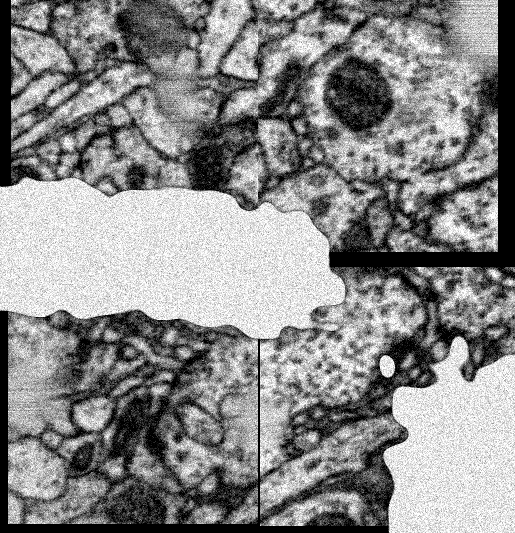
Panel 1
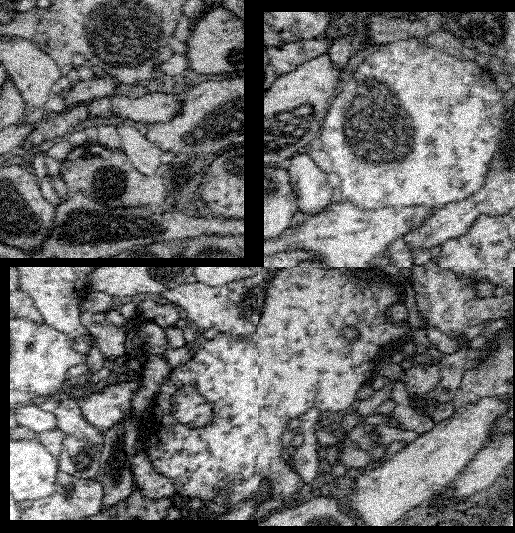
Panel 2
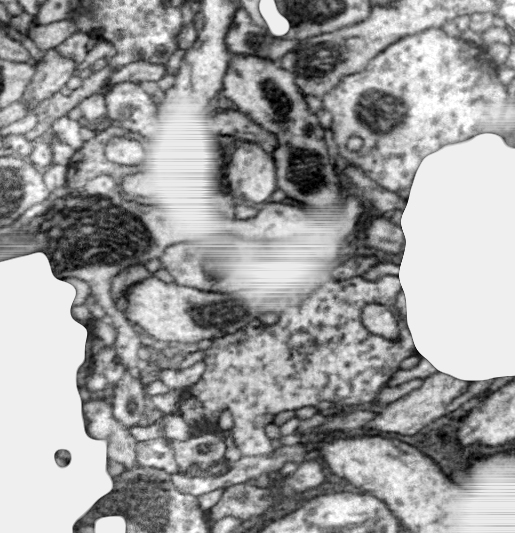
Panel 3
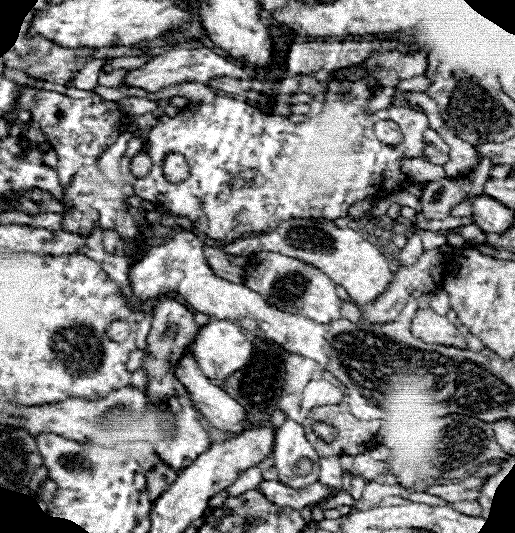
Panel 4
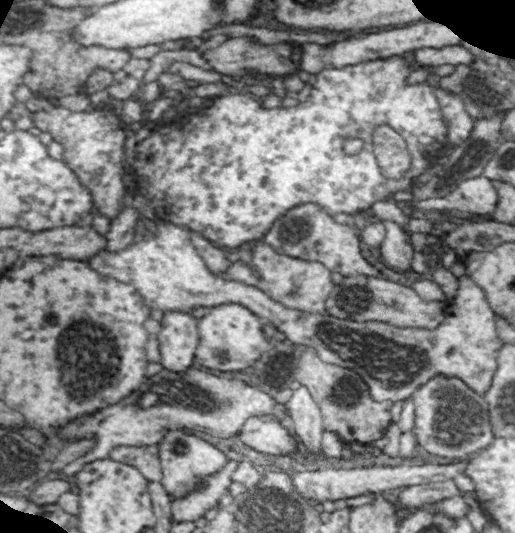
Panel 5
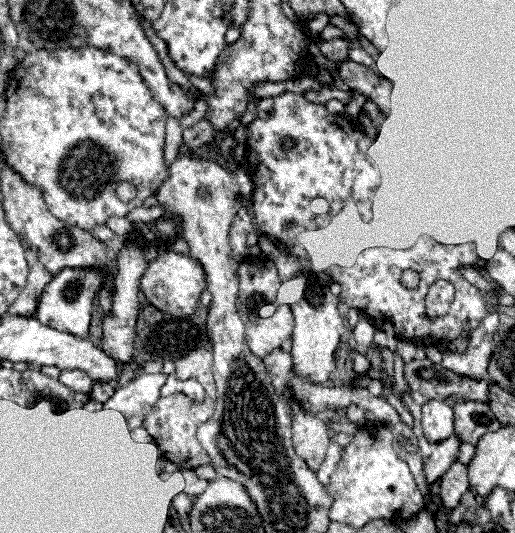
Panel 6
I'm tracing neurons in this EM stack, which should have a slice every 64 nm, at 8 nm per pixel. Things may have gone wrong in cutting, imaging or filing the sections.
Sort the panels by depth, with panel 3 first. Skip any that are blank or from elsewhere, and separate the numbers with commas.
3, 4, 6, 1, 5, 2

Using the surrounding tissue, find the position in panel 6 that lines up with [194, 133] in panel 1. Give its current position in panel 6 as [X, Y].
[147, 357]

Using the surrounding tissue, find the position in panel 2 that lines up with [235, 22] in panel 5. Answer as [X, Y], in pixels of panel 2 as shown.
[379, 472]

